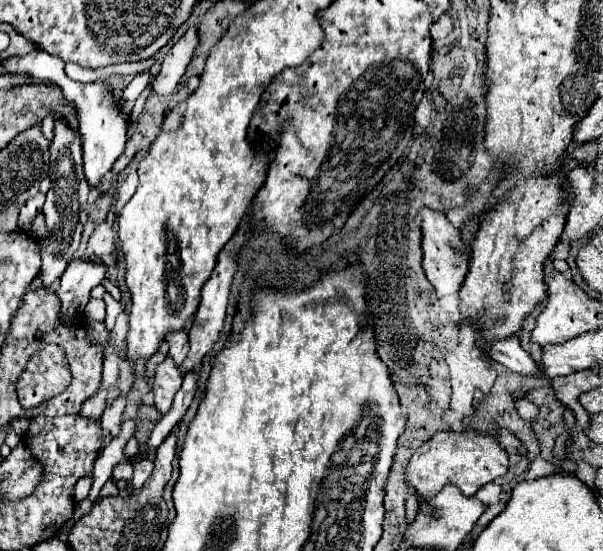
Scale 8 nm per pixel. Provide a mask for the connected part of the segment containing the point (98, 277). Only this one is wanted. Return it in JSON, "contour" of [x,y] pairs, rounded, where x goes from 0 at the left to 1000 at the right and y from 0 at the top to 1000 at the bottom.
{"contour":[[[121,470],[108,495],[98,506],[95,535],[101,546],[101,575],[104,579],[131,579],[154,521],[167,517],[174,506],[177,481],[154,477],[144,470]]]}

